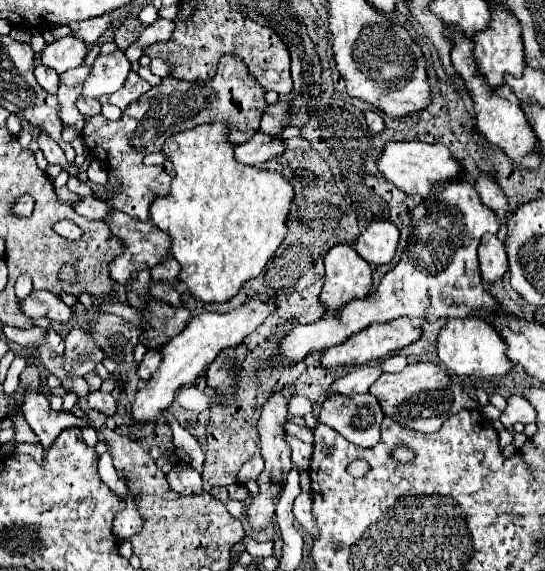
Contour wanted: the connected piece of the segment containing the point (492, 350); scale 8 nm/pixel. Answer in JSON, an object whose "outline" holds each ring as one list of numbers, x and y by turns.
{"outline":[[449,318,439,332,437,352,439,352,439,360,459,376,489,378,489,376,505,374,513,366,507,358,505,340,497,334,497,330,491,324,487,324,481,318,465,318,465,320]]}

